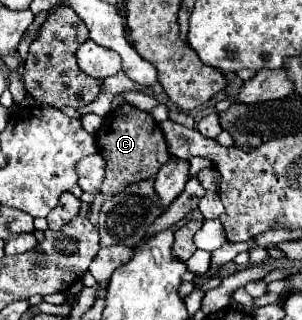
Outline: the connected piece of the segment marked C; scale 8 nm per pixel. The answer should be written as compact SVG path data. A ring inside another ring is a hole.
M129 103L111 111L95 137L99 151L107 163L105 181L101 185L103 195L117 195L135 181L155 179L159 167L171 157L159 123L153 121L153 117L147 111L141 111Z

